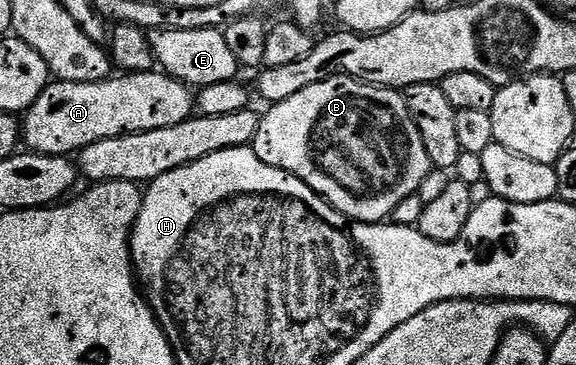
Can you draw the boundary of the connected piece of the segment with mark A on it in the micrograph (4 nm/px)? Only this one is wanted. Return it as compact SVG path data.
M165 72L123 73L118 77L122 78L111 76L105 82L51 81L25 111L20 126L25 149L35 154L70 156L88 144L96 144L96 140L172 128L172 124L180 124L195 113L191 87Z

